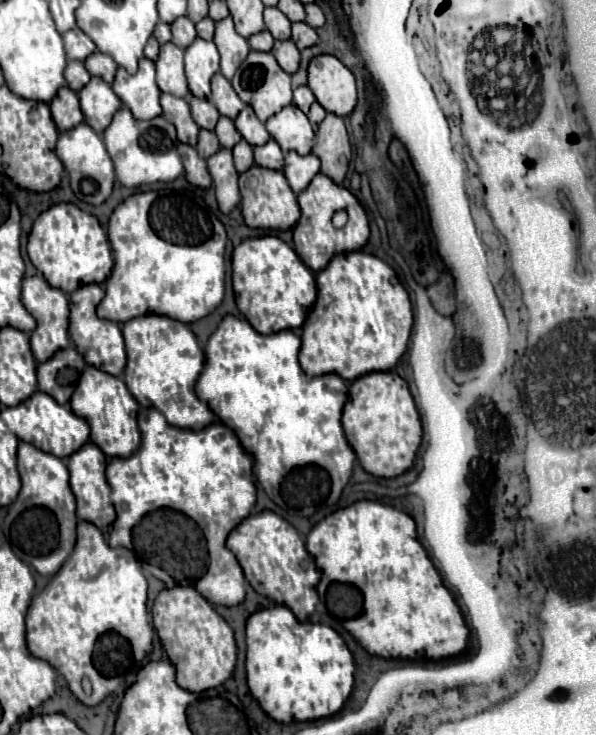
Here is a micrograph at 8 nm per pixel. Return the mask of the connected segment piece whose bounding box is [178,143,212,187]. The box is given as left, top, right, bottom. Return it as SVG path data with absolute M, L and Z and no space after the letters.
M178 145L178 153L182 157L182 163L184 163L184 175L186 179L196 185L196 187L210 187L212 183L212 177L206 169L206 161L196 153L194 147L190 145Z

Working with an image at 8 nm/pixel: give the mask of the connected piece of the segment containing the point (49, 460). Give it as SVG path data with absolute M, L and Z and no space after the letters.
M30 443L18 445L18 473L22 489L8 507L4 519L4 535L10 549L34 567L40 575L54 575L76 543L76 501L68 485L68 469L62 459L34 449Z

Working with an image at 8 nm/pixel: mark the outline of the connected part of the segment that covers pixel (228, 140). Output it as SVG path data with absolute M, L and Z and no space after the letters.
M220 117L220 119L218 119L218 125L216 125L214 133L218 135L220 145L226 147L226 149L232 149L232 147L242 139L242 135L238 133L234 121L228 119L228 117Z

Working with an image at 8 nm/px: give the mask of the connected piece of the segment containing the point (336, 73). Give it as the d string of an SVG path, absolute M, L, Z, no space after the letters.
M316 55L310 59L308 87L316 95L316 101L334 115L344 117L348 113L352 113L352 109L356 107L356 79L350 73L350 69L346 69L346 65L342 61L338 61L334 55Z

